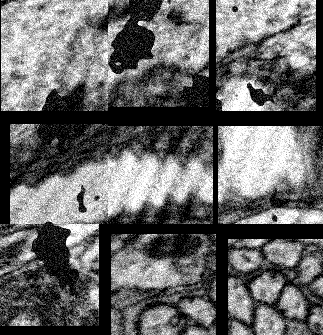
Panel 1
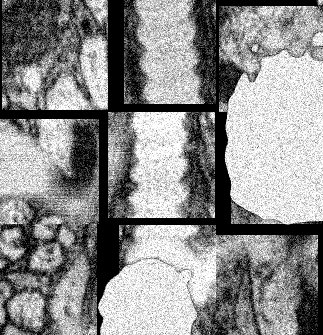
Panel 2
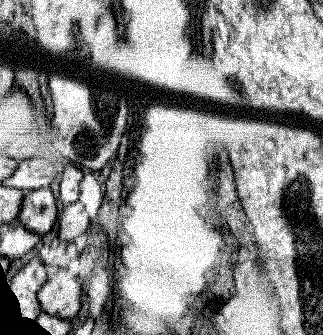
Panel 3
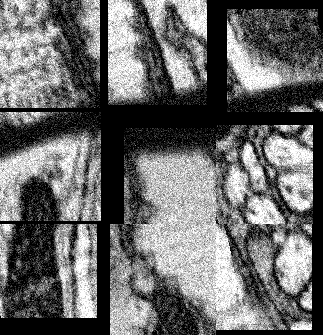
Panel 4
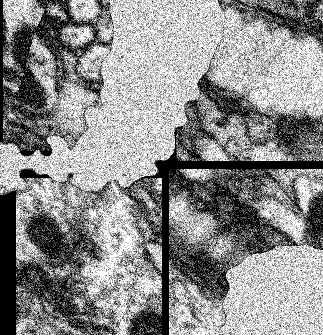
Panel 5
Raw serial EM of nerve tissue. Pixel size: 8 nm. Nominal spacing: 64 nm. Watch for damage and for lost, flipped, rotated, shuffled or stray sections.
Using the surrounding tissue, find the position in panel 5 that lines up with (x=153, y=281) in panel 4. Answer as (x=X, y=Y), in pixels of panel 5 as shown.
(x=261, y=123)

